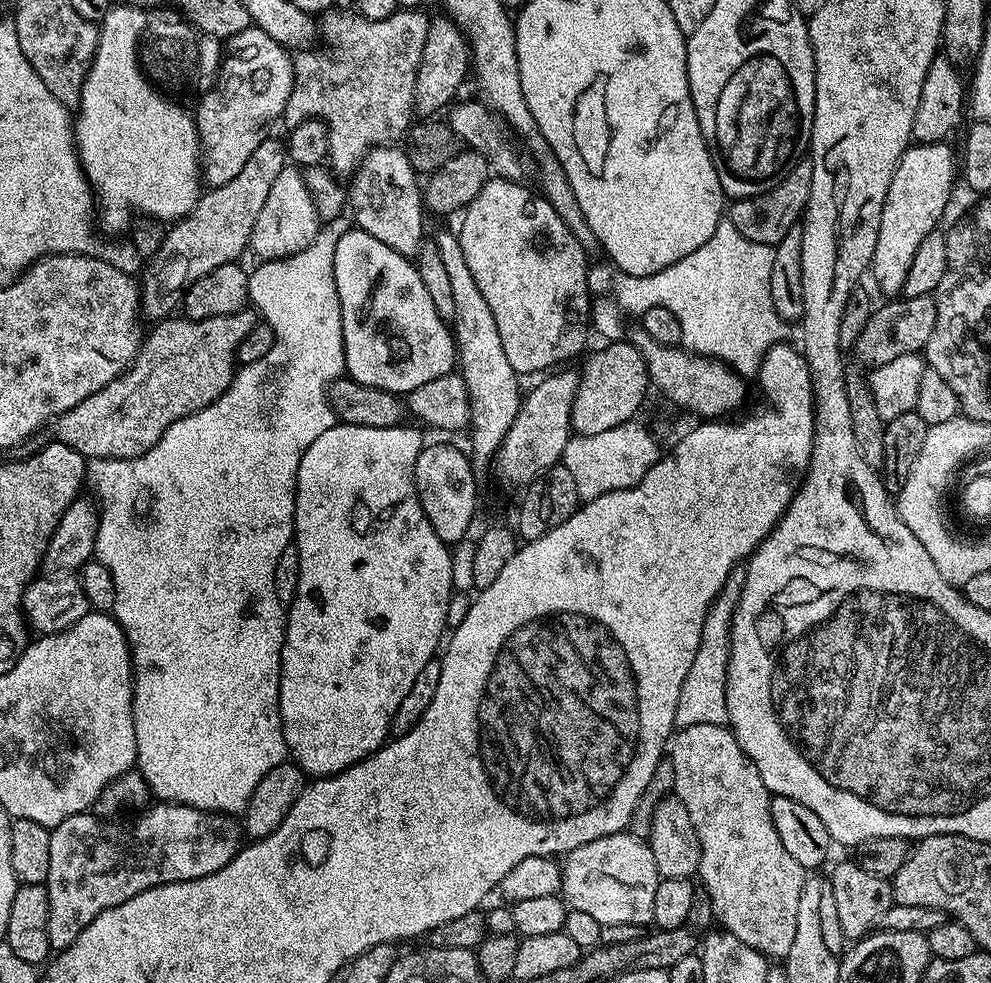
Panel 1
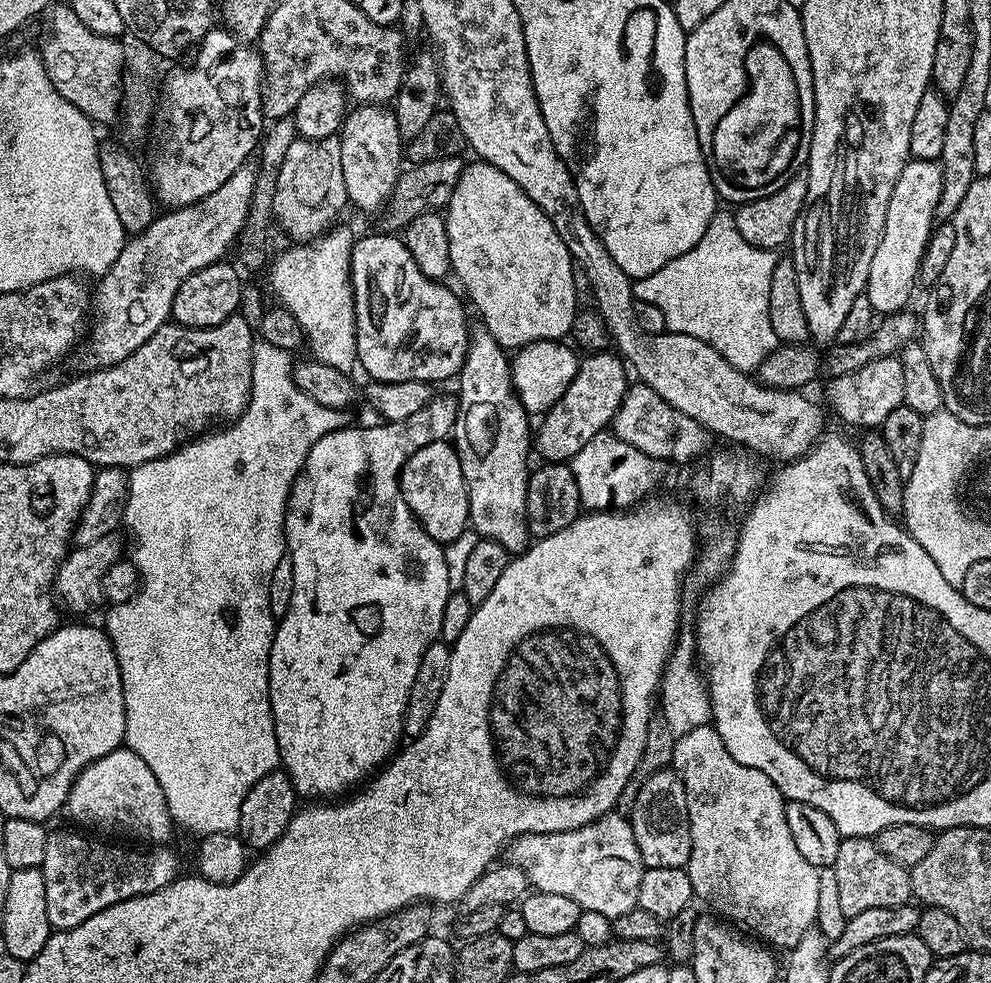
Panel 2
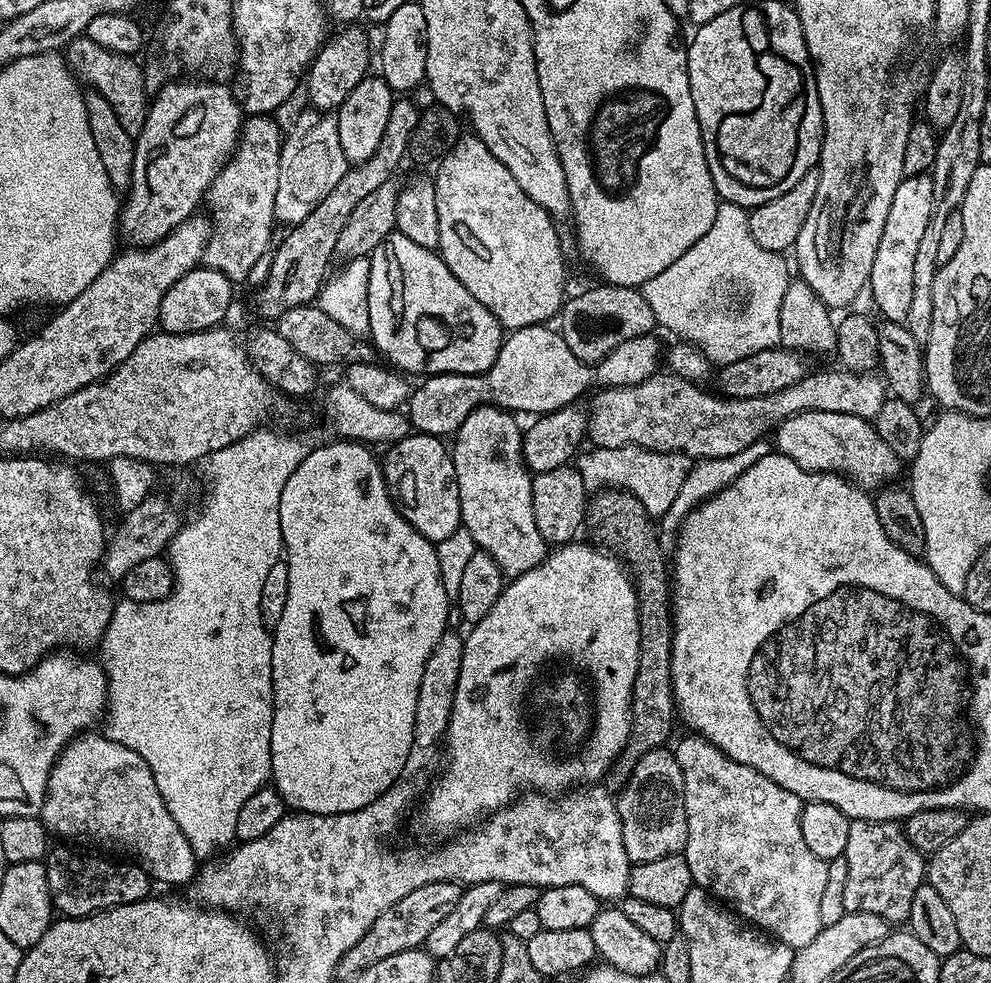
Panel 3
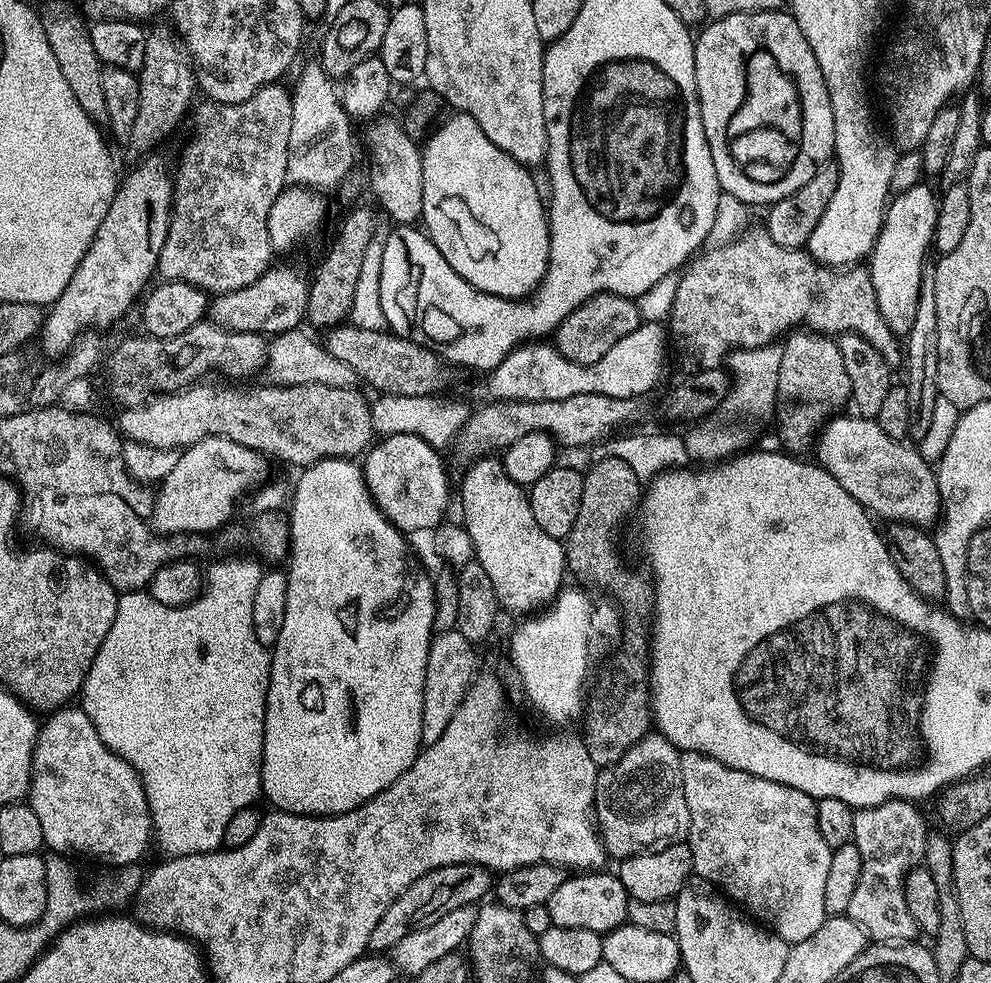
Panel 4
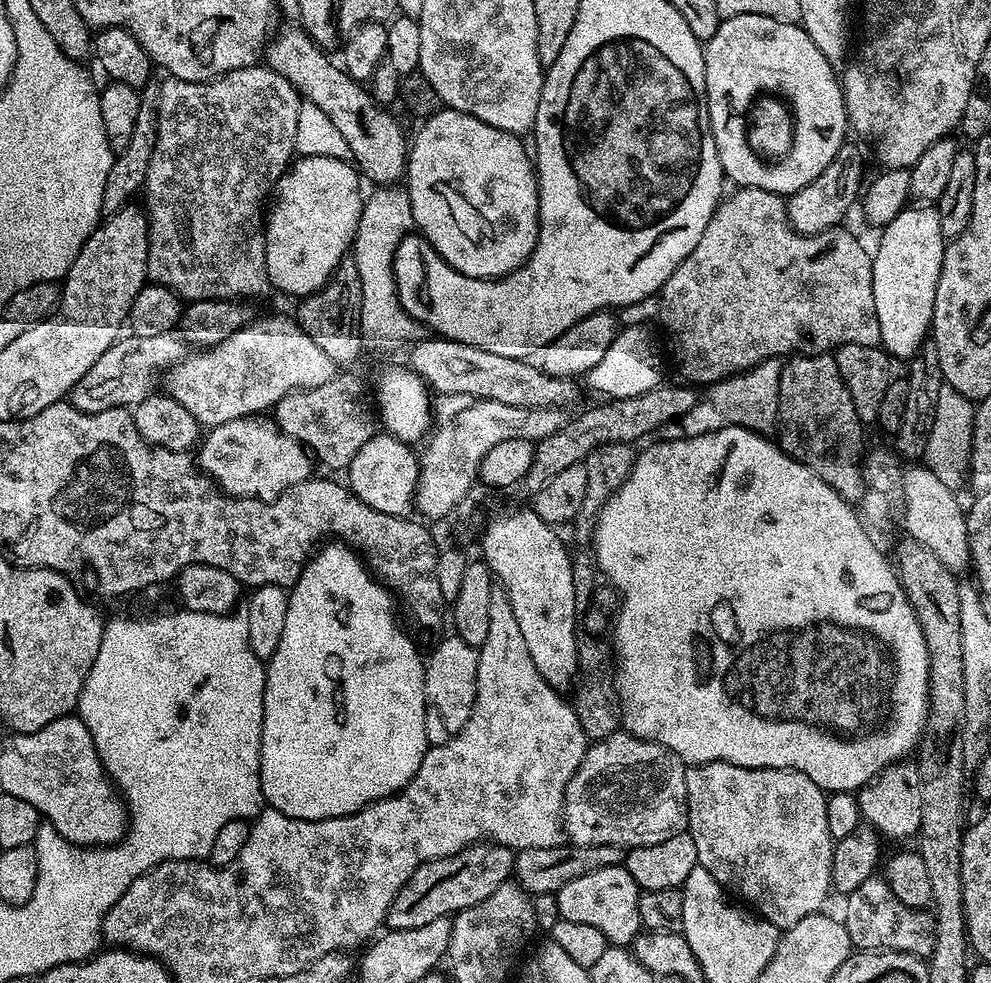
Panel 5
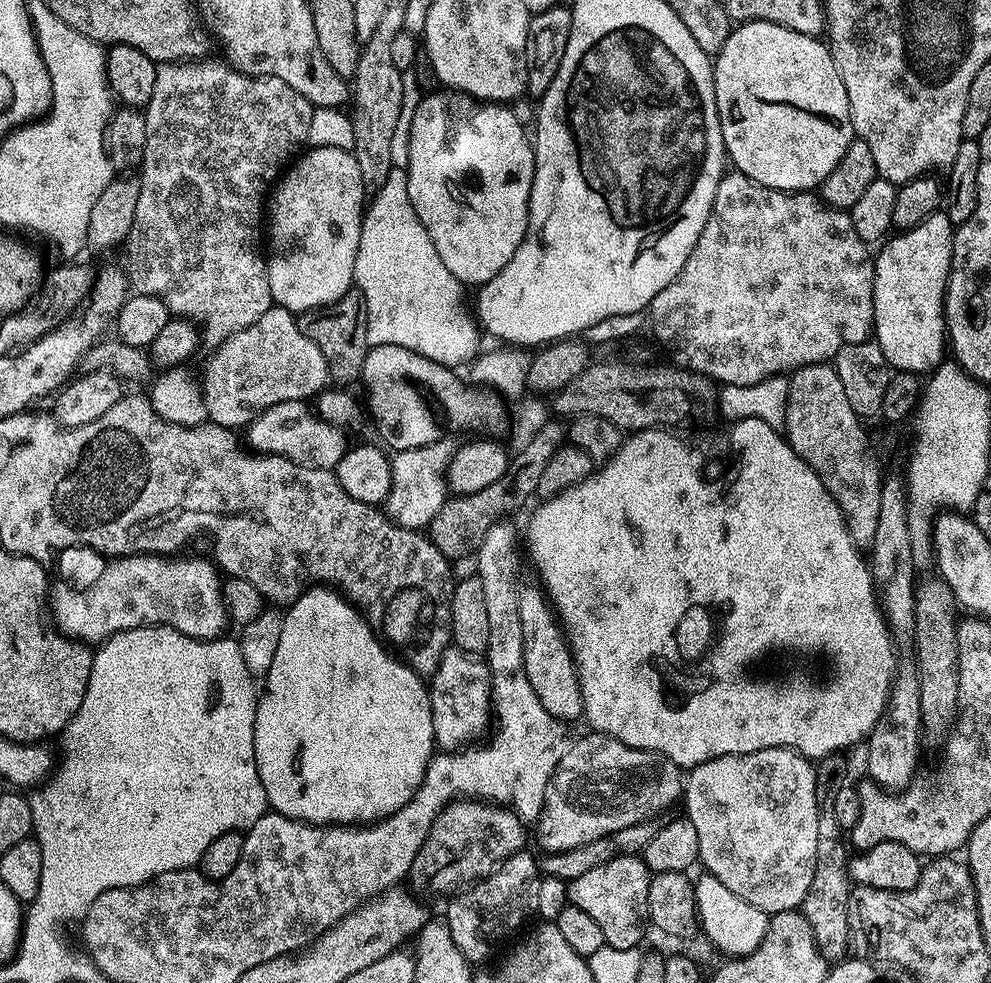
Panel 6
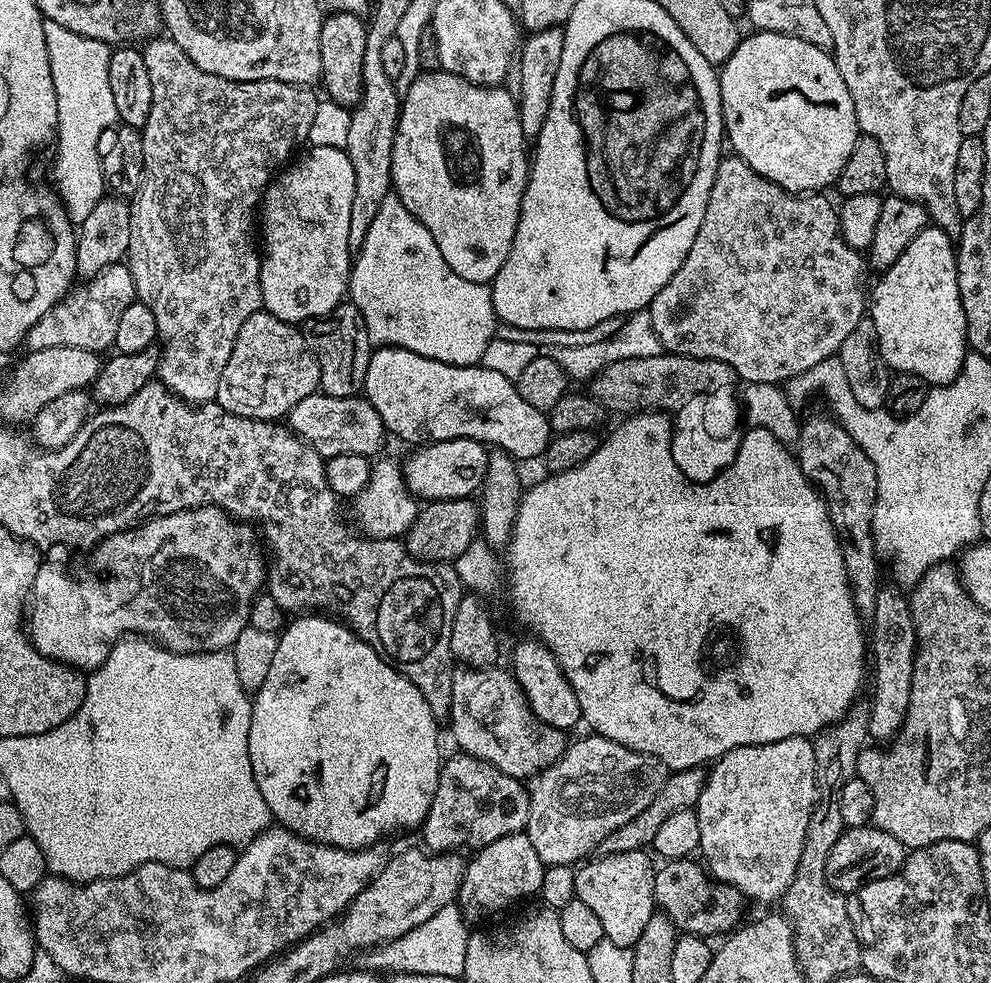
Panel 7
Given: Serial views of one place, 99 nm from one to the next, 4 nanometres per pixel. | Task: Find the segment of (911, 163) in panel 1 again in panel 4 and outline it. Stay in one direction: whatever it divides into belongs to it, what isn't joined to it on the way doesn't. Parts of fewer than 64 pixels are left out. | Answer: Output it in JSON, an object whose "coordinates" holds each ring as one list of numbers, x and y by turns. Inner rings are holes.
{"coordinates":[[918,183,910,190,891,197,884,214,884,225,880,228,870,257,878,310,882,310,886,326,890,326,892,333,901,338,907,337,910,325,914,322,914,314,918,311,922,270,929,259,928,248,930,252,934,244,932,235,940,209,937,193,932,193,926,184]]}

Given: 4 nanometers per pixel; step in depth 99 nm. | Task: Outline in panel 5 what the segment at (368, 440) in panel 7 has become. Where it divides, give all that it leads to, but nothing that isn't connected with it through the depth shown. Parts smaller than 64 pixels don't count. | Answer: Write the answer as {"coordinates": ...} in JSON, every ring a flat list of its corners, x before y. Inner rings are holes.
{"coordinates":[[259,415,244,416,234,422,222,422,216,428,207,429,198,444,198,467,219,491,226,496,250,496,253,500,276,500,286,490,298,486,313,475,313,457,304,445,299,444,276,427,271,419]]}

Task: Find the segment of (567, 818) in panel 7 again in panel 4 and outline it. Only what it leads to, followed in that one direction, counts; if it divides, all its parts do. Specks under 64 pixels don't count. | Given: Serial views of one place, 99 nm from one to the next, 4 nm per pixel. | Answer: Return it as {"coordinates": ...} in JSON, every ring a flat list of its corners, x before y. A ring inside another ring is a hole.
{"coordinates":[[649,734,641,738,622,758,596,774,596,827,603,839,605,853,622,861,639,852,665,848,681,843,688,835,690,810,686,806,686,794,682,786,680,752,665,736]]}

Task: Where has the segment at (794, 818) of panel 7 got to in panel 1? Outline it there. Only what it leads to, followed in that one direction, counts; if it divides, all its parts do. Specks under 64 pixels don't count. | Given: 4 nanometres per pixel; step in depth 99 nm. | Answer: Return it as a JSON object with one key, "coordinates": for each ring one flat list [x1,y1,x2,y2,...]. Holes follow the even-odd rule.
{"coordinates":[[703,724,702,726,679,729,670,741,670,759,674,766,675,799,680,800,682,806,686,806,686,814,690,814,690,822,694,822,694,830,698,834,698,842,700,843,698,880,710,898,715,923,723,931,734,934,734,938,738,938,738,942,746,942,746,946,758,950,763,956,787,958,790,954,790,946,794,943,794,925,798,922,798,898,802,898,806,870,801,864,794,862,794,857,786,851,786,846,782,846,782,838,778,838,778,830,774,830,774,822,770,818,770,806,768,805,770,793,768,787,762,782,762,774,758,774,754,762,742,750,742,746,736,740,731,727,722,724]]}

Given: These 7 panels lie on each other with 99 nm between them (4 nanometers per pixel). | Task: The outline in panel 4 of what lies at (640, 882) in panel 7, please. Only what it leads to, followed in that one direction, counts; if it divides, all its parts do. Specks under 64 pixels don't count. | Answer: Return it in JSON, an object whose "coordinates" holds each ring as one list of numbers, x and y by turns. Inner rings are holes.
{"coordinates":[[584,870,564,879,562,886,550,894,547,906,552,926,570,926,605,934,627,921,628,902,626,886,622,886,619,875,612,873,611,876,608,870]]}

